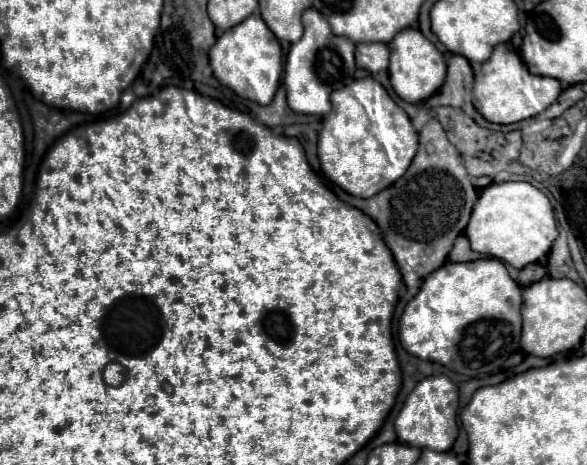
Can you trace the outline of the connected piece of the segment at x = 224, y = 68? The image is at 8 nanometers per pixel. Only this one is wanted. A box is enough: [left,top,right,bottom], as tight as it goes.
[209,16,283,104]

